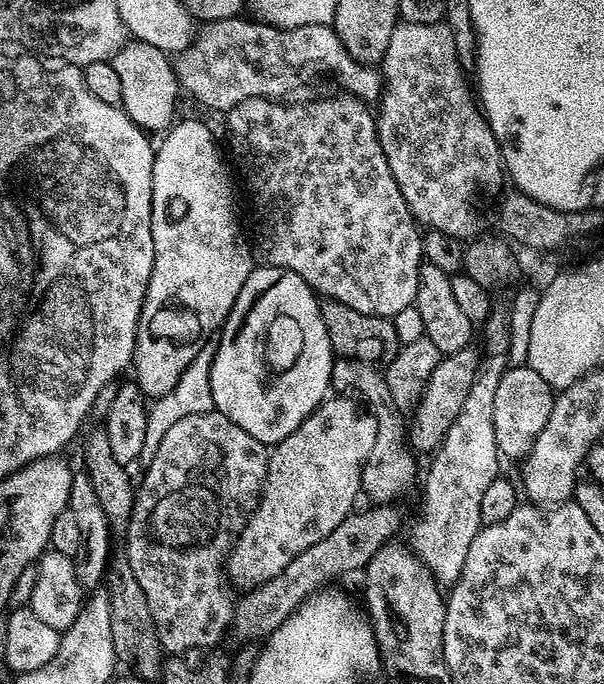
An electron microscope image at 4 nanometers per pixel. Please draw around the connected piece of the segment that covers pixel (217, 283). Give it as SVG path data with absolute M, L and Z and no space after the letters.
M184 120L181 124L173 123L167 129L165 138L154 152L152 161L152 233L154 234L154 266L148 279L148 289L144 305L140 311L140 324L136 328L136 354L134 357L134 369L136 368L135 383L139 384L141 393L148 398L164 396L172 391L172 388L182 378L187 367L194 362L195 356L202 350L208 339L221 331L222 325L228 319L230 310L246 282L246 278L252 273L254 267L254 252L248 249L246 241L240 237L240 224L236 221L236 196L232 193L232 180L228 177L228 168L220 157L220 148L212 137L212 132L200 120Z

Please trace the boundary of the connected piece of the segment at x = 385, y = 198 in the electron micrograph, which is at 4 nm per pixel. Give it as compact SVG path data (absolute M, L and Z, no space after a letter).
M345 90L338 91L337 96L320 96L317 100L304 100L301 104L284 104L288 102L281 102L279 99L265 98L263 96L250 96L240 101L239 104L231 105L230 111L227 113L228 116L228 148L232 151L232 156L236 159L236 168L240 171L240 176L244 179L244 184L248 187L248 192L252 195L252 208L256 211L256 236L260 239L260 252L258 248L258 256L260 256L265 265L269 268L288 268L294 274L298 274L304 279L306 283L312 287L313 292L316 293L317 297L327 298L329 301L341 304L347 308L353 308L358 310L362 314L370 314L371 316L386 316L389 318L396 318L399 312L404 312L413 307L416 302L416 295L418 294L418 282L420 281L420 265L425 259L424 255L424 243L422 239L421 229L418 227L418 221L412 212L408 208L406 198L402 198L402 190L398 190L398 182L394 182L394 174L390 174L390 166L386 162L386 154L382 150L380 145L380 134L376 131L376 116L374 115L367 103L360 99L359 96L353 95L351 92Z

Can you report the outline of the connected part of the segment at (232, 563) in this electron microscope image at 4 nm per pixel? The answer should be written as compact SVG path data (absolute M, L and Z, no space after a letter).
M325 399L324 403L311 412L305 420L279 444L271 449L268 458L268 472L264 475L264 484L260 489L255 508L244 522L244 528L236 537L236 543L226 556L226 576L233 580L240 590L251 590L262 582L274 578L302 550L314 546L326 534L330 534L353 511L352 503L356 495L361 495L360 470L364 459L374 448L376 437L376 419L371 411L365 410L352 400Z

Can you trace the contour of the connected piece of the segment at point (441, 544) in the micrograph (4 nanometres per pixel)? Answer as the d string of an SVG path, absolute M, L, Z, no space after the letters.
M487 368L477 375L475 386L466 402L462 402L462 410L458 410L458 418L454 418L443 443L435 451L436 458L428 468L428 478L422 482L426 500L424 517L417 522L410 539L416 555L448 584L455 583L462 574L466 550L470 550L470 542L480 533L482 493L501 473L502 457L494 434L494 394L502 372Z

